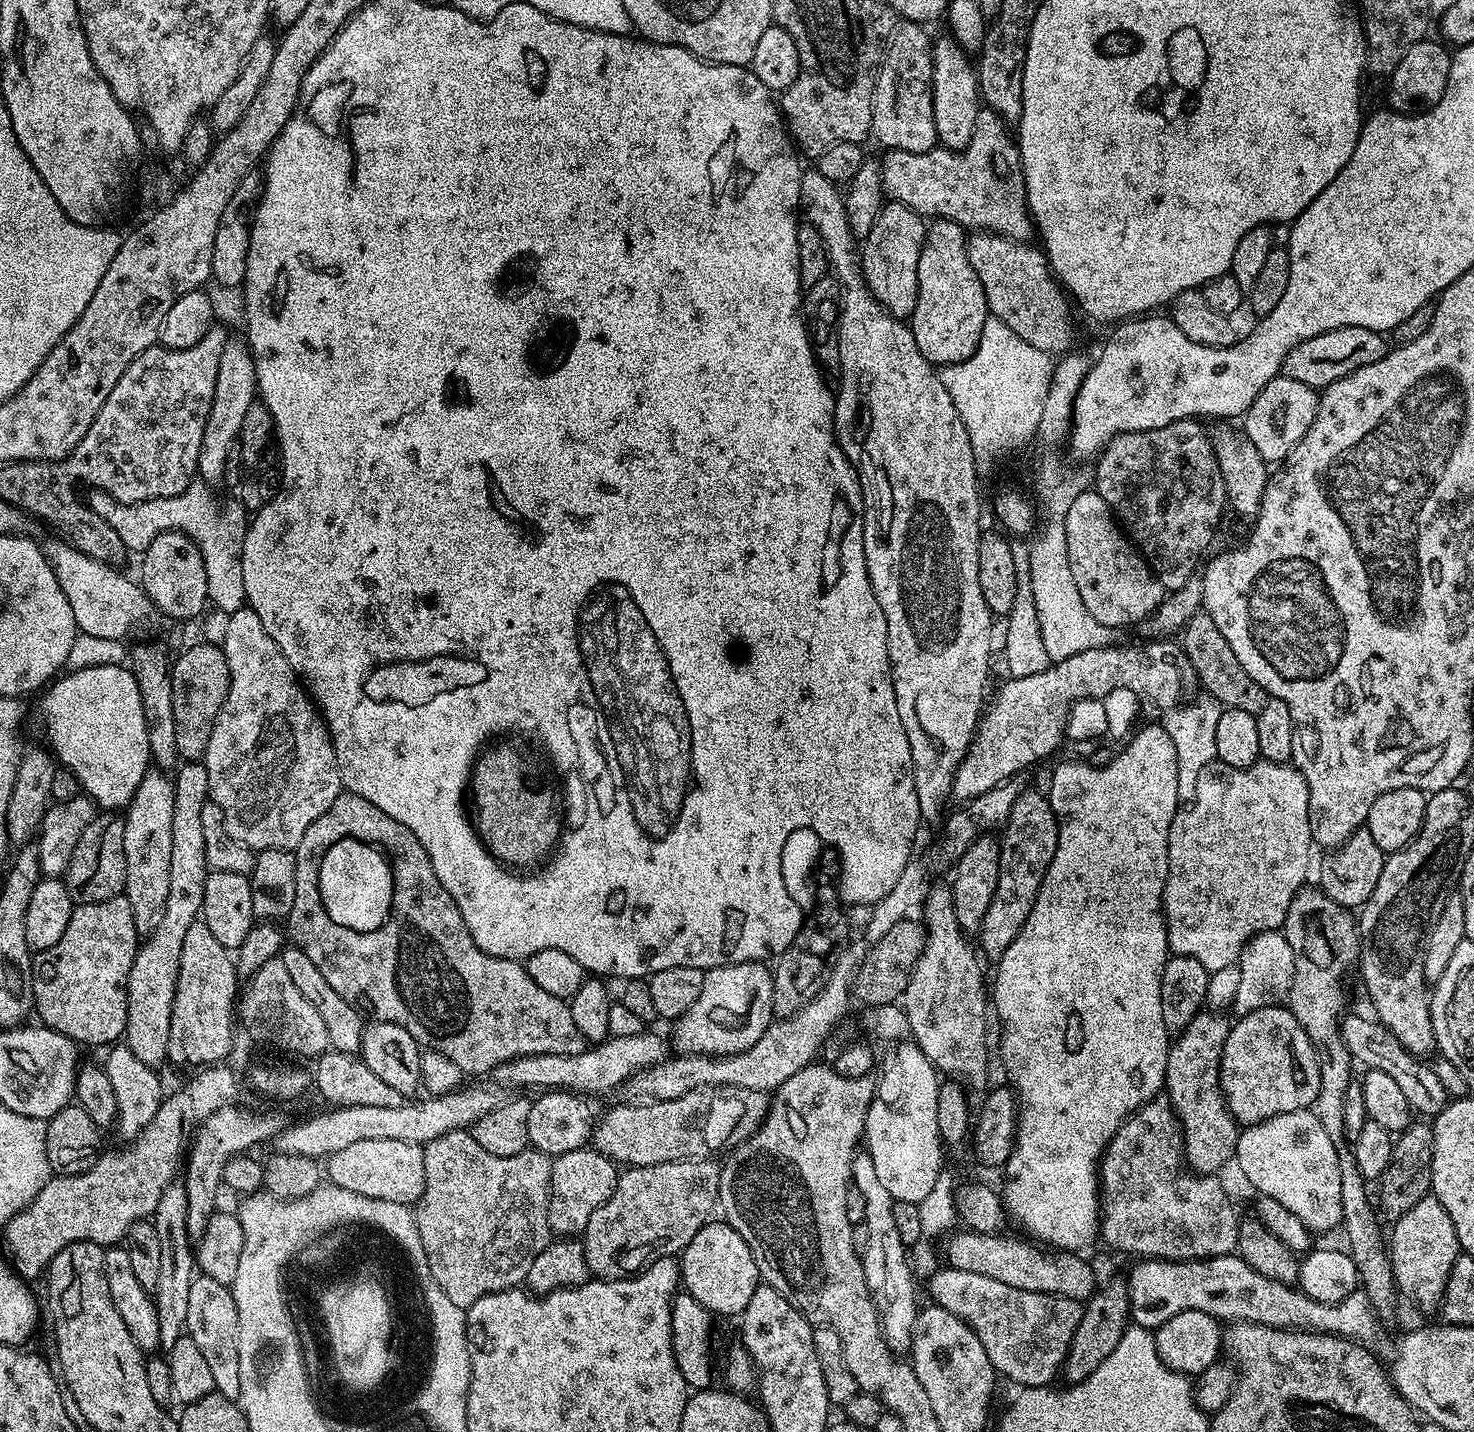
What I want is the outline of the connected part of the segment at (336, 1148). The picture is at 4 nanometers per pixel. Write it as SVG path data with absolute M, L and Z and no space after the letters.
M480 1088L477 1092L461 1091L451 1096L428 1096L421 1104L406 1102L402 1106L332 1106L324 1110L328 1112L321 1116L312 1116L301 1124L286 1126L277 1134L274 1148L282 1154L298 1154L319 1161L346 1150L346 1146L351 1146L353 1142L374 1142L378 1138L394 1138L394 1142L423 1146L434 1138L442 1138L442 1134L471 1129L472 1124L482 1118L482 1114L490 1114L490 1110L504 1103L505 1093L492 1088Z

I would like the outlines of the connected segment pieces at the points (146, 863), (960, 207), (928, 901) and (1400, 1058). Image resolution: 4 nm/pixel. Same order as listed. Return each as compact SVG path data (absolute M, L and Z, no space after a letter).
M149 770L142 778L122 819L124 849L126 850L126 882L122 894L130 902L137 933L147 934L153 932L158 922L162 920L162 910L166 906L166 894L170 894L170 849L174 843L174 786L171 779L163 771Z
M981 107L974 134L966 147L959 151L943 146L930 149L929 152L914 154L913 152L883 153L880 160L880 173L884 195L889 201L905 204L919 216L938 220L953 220L965 230L991 232L993 236L1005 236L1007 240L1028 242L1033 239L1034 225L1028 212L1026 198L1026 182L1020 161L1019 143L1008 133L1009 125L990 107Z
M937 883L930 891L928 897L924 899L922 905L922 923L928 929L928 937L926 938L926 946L922 950L922 958L918 958L918 962L914 966L914 974L910 978L910 982L906 986L902 997L903 1019L908 1019L908 1028L912 1031L911 1039L924 1053L926 1058L930 1060L933 1066L939 1070L945 1077L951 1078L955 1083L963 1086L969 1093L971 1093L970 1100L973 1105L979 1106L984 1103L985 1093L989 1091L990 1083L988 1084L988 1012L990 1016L990 996L986 991L986 980L984 984L984 968L980 965L981 957L978 955L977 949L972 944L969 937L958 926L958 914L954 912L952 905L952 889L947 883Z
M1345 1015L1340 1021L1342 1042L1346 1042L1346 1050L1352 1055L1357 1065L1364 1064L1365 1069L1382 1070L1382 1074L1390 1074L1394 1082L1398 1082L1406 1102L1410 1102L1413 1113L1424 1118L1435 1118L1449 1102L1446 1086L1442 1086L1435 1067L1423 1059L1417 1058L1403 1048L1398 1038L1385 1024L1375 1018L1367 1020L1364 1016Z

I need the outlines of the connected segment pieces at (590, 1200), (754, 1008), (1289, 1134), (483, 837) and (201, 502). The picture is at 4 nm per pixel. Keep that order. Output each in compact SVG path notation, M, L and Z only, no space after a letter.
M585 1146L578 1150L570 1150L570 1154L562 1154L552 1161L552 1177L550 1178L550 1190L548 1191L548 1230L560 1238L576 1238L586 1230L586 1222L590 1222L590 1214L598 1210L600 1204L604 1204L612 1196L616 1189L618 1168L609 1160L603 1152L596 1151L591 1146Z
M764 962L755 964L727 964L709 968L702 978L702 990L694 1001L694 1006L675 1021L672 1040L676 1043L676 1052L697 1056L729 1056L742 1050L750 1050L773 1022L772 1014L772 972Z
M1300 1108L1269 1120L1247 1125L1241 1131L1235 1163L1257 1188L1260 1196L1275 1198L1286 1210L1298 1214L1309 1232L1319 1234L1342 1224L1342 1177L1338 1175L1338 1154L1315 1111Z
M508 742L485 747L472 765L470 816L480 843L496 860L505 866L528 870L539 865L557 847L562 835L562 804L557 789L555 792L544 781L543 774L524 760L514 745L504 743Z
M201 480L192 481L182 493L170 498L148 499L144 503L122 504L100 489L91 489L86 502L94 514L114 527L131 553L142 554L160 533L186 534L198 546L206 568L209 603L229 616L245 607L245 583L242 577L242 546L250 523L248 510L234 500L225 514L221 514L212 494L213 489Z

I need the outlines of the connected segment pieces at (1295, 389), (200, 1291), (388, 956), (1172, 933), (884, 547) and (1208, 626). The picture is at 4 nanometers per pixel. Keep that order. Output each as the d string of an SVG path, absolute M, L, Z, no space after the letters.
M1283 374L1278 375L1270 382L1266 382L1266 386L1262 386L1262 394L1254 398L1248 411L1244 413L1242 431L1250 438L1250 442L1254 442L1258 454L1262 454L1264 460L1287 461L1294 446L1298 446L1306 430L1310 430L1318 414L1319 401L1320 392L1317 389L1306 386L1302 382L1294 382L1294 378L1286 378Z
M197 1275L190 1286L186 1324L186 1335L203 1354L214 1378L216 1391L226 1398L239 1401L242 1381L238 1371L238 1306L234 1306L231 1287L214 1282L214 1278L209 1276Z
M347 790L341 791L334 803L336 808L340 808L340 833L347 832L350 839L383 849L391 863L393 878L391 912L380 929L358 935L355 940L328 940L328 916L324 916L320 908L304 908L304 876L316 872L316 856L320 856L320 848L328 848L328 816L322 814L322 818L314 818L306 834L302 834L302 842L298 842L294 850L294 906L290 906L286 932L295 947L306 950L307 956L314 961L314 966L318 966L326 982L334 986L335 992L342 994L342 998L365 1017L402 1026L410 1038L420 1043L421 1049L446 1054L446 1058L451 1058L458 1070L469 1077L491 1073L492 1069L515 1060L517 1056L584 1051L586 1041L578 1026L574 1026L567 1000L546 994L546 990L530 978L521 961L491 956L476 947L454 898L450 898L446 886L442 886L438 874L434 874L434 862L430 862L426 846L422 846L422 842L402 826L402 822L394 822L390 814Z
M1259 759L1255 764L1245 768L1226 766L1221 760L1213 760L1198 775L1197 790L1187 806L1177 811L1174 822L1170 822L1170 838L1168 839L1168 877L1164 887L1164 921L1168 931L1168 947L1177 956L1198 958L1202 966L1210 974L1230 969L1240 958L1240 952L1247 946L1248 940L1260 932L1283 929L1286 910L1290 910L1290 902L1301 888L1305 887L1308 876L1308 847L1314 841L1310 830L1310 814L1308 813L1308 787L1306 778L1291 763L1275 764L1269 760Z
M815 166L801 171L800 174L800 203L803 211L808 211L806 216L807 223L814 226L814 230L818 230L818 234L822 234L822 242L826 242L826 254L828 255L828 262L831 271L834 273L835 280L842 289L842 299L839 301L839 321L838 321L838 335L840 337L836 340L836 352L840 355L840 392L835 393L836 397L836 440L840 444L840 449L846 454L846 458L856 468L856 473L860 476L860 489L864 495L864 557L866 558L866 570L870 578L870 586L874 590L874 594L878 598L878 606L882 606L882 614L886 614L886 630L888 631L888 661L892 667L892 685L894 686L894 698L898 702L898 718L902 718L902 730L906 730L906 738L910 738L910 754L914 762L914 794L918 794L918 810L920 811L920 819L925 825L936 824L939 825L945 819L946 811L944 807L947 806L948 800L953 799L952 783L954 782L954 774L958 770L958 766L968 756L968 747L972 745L972 737L976 735L976 726L980 722L981 715L986 707L986 696L984 700L984 687L988 684L988 655L992 652L992 623L994 617L992 611L986 606L986 598L982 598L982 586L978 586L978 542L980 541L980 534L982 525L980 525L980 492L976 489L976 480L978 481L978 469L976 466L976 459L974 458L974 450L970 446L970 434L966 434L966 426L962 426L962 418L958 418L958 410L954 410L954 401L950 398L950 394L946 390L946 386L942 386L940 381L940 373L932 365L929 360L922 354L922 350L918 350L918 342L914 342L914 334L911 327L903 320L895 320L890 313L883 308L870 293L868 293L868 285L864 282L864 273L862 271L862 256L858 251L858 238L852 233L850 226L850 218L848 211L844 205L844 192L834 182L830 182L830 178L826 178L826 174L822 174Z
M1203 610L1195 612L1184 624L1182 635L1184 635L1182 647L1186 658L1190 658L1190 666L1194 666L1199 687L1205 688L1208 691L1205 693L1224 708L1246 710L1246 714L1257 716L1262 710L1262 706L1266 706L1269 694L1266 690L1262 690L1262 686L1258 686L1258 682L1254 682L1254 678L1250 678L1250 674L1246 674L1246 670L1242 670L1242 662L1238 662L1234 650L1230 650L1230 642L1226 642L1226 638L1222 638L1218 626L1214 626L1214 618L1210 618Z

